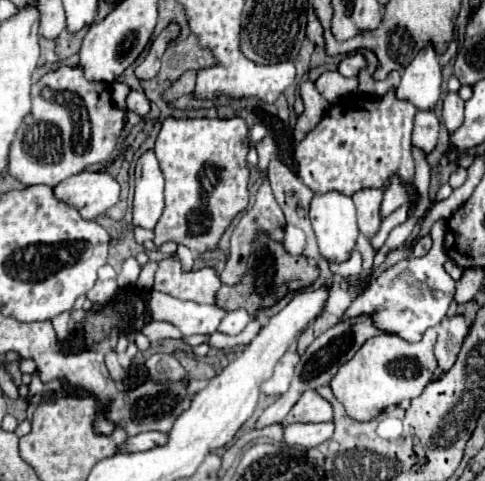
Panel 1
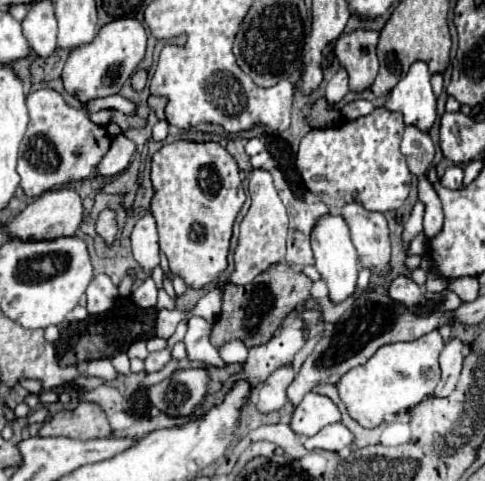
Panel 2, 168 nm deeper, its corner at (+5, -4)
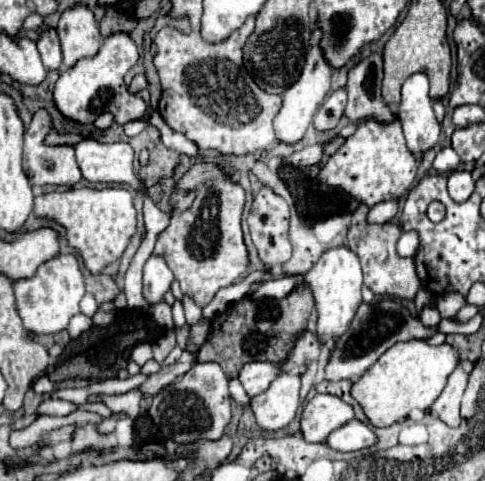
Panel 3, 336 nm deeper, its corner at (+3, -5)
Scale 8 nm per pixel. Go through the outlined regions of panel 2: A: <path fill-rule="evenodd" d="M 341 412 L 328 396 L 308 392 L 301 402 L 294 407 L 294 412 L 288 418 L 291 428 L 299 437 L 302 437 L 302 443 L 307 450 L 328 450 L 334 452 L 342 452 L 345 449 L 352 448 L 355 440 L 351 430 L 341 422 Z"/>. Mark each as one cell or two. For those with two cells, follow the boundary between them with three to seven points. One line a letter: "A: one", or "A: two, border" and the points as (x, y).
A: two, border (339, 422), (336, 421), (325, 425), (313, 435), (303, 438)

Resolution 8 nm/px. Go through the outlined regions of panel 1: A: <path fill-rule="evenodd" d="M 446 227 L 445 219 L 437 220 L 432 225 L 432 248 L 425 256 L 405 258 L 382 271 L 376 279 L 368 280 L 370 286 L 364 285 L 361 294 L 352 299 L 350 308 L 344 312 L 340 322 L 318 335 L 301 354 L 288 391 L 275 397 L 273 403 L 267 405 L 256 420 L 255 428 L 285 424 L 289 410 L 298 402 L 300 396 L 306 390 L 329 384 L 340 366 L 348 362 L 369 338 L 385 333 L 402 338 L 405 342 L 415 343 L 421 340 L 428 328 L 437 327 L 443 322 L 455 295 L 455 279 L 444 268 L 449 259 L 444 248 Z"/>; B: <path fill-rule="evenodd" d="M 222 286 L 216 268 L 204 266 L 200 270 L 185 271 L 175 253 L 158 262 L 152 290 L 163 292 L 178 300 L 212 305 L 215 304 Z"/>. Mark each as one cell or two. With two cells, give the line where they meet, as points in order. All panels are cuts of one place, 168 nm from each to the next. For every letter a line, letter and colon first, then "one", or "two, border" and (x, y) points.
A: two, border (340, 322), (366, 314), (382, 333)
B: one

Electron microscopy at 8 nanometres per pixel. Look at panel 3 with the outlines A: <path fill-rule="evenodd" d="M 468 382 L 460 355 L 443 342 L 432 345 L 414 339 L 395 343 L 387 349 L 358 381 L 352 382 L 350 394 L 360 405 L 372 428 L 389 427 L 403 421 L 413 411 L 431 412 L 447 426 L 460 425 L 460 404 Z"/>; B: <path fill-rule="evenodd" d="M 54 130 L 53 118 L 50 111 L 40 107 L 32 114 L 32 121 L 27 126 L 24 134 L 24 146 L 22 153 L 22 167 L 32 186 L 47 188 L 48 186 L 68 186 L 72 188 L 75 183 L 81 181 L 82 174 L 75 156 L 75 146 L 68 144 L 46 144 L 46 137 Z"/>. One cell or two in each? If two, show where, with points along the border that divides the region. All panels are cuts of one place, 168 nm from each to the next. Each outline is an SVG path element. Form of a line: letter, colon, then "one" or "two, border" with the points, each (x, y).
A: two, border (460, 360), (448, 375), (442, 391), (431, 403), (430, 411)
B: one

